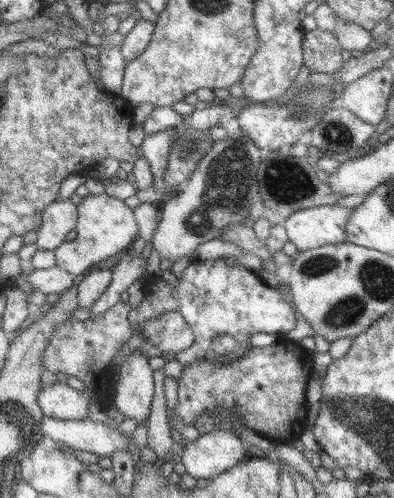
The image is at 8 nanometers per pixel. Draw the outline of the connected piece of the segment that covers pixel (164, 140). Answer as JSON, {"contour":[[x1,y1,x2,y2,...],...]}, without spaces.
{"contour":[[168,127,156,133,144,134,142,144,140,144,142,158,146,161,154,177,152,188,156,191,165,187,162,175,165,171,172,141,174,141,174,132]]}

